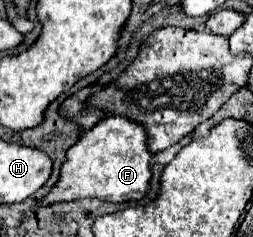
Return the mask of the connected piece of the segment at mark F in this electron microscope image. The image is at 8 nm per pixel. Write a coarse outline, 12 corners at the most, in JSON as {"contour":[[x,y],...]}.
{"contour":[[110,114],[68,150],[46,204],[142,200],[146,130]]}

